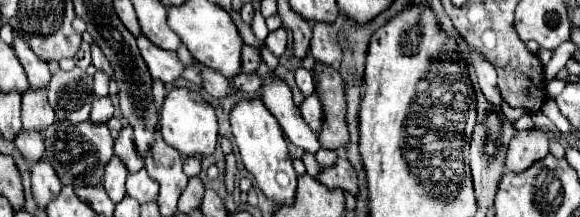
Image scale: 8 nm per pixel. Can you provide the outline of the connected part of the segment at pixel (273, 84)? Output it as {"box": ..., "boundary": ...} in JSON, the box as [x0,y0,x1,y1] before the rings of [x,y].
{"box":[256,57,320,153],"boundary":[[[260,57],[260,67],[256,75],[262,81],[262,101],[272,111],[272,115],[278,119],[282,131],[288,135],[288,139],[302,147],[308,153],[316,153],[320,149],[318,133],[310,131],[310,127],[302,121],[298,107],[292,101],[292,91],[284,79],[280,79]]]}

